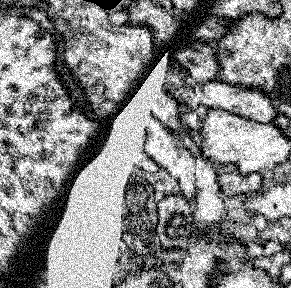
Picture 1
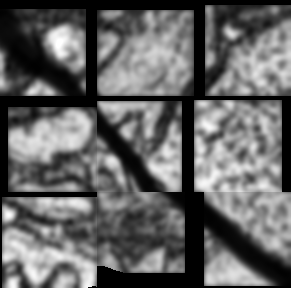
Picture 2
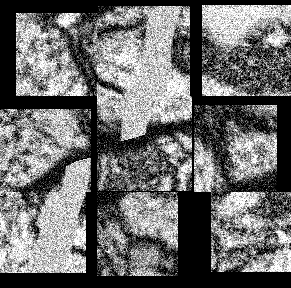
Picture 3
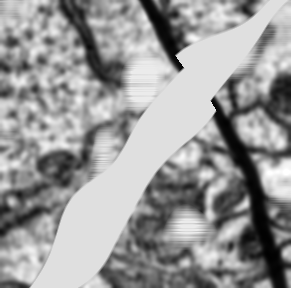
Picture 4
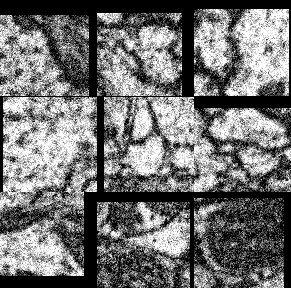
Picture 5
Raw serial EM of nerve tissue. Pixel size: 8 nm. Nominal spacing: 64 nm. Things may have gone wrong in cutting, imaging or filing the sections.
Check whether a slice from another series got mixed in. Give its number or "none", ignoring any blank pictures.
none

